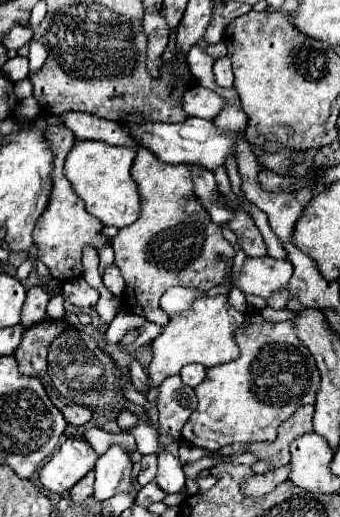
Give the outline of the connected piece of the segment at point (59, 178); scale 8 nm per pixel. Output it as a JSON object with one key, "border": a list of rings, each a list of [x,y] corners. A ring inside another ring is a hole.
{"border":[[[59,125],[59,127],[49,127],[47,139],[51,141],[53,155],[55,155],[55,159],[53,159],[53,165],[55,165],[53,195],[51,195],[49,207],[45,209],[41,219],[37,219],[37,225],[33,231],[33,241],[35,241],[35,245],[39,245],[39,259],[47,265],[51,275],[55,279],[59,279],[61,283],[65,283],[65,281],[79,279],[83,275],[83,263],[81,263],[83,249],[93,247],[99,251],[101,247],[105,247],[109,243],[109,237],[103,235],[105,225],[85,211],[85,205],[81,203],[81,199],[77,197],[77,193],[73,191],[71,183],[65,177],[63,163],[65,163],[67,153],[75,145],[75,135],[65,125]]]}

